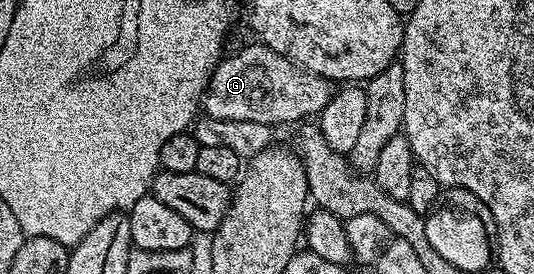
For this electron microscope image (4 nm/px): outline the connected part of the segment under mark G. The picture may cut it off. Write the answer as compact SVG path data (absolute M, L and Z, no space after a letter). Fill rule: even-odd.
M252 42L240 52L224 55L213 70L203 92L201 108L213 118L237 122L261 122L278 126L306 121L318 117L319 112L331 101L332 81L305 70L300 64L282 56L269 46Z

